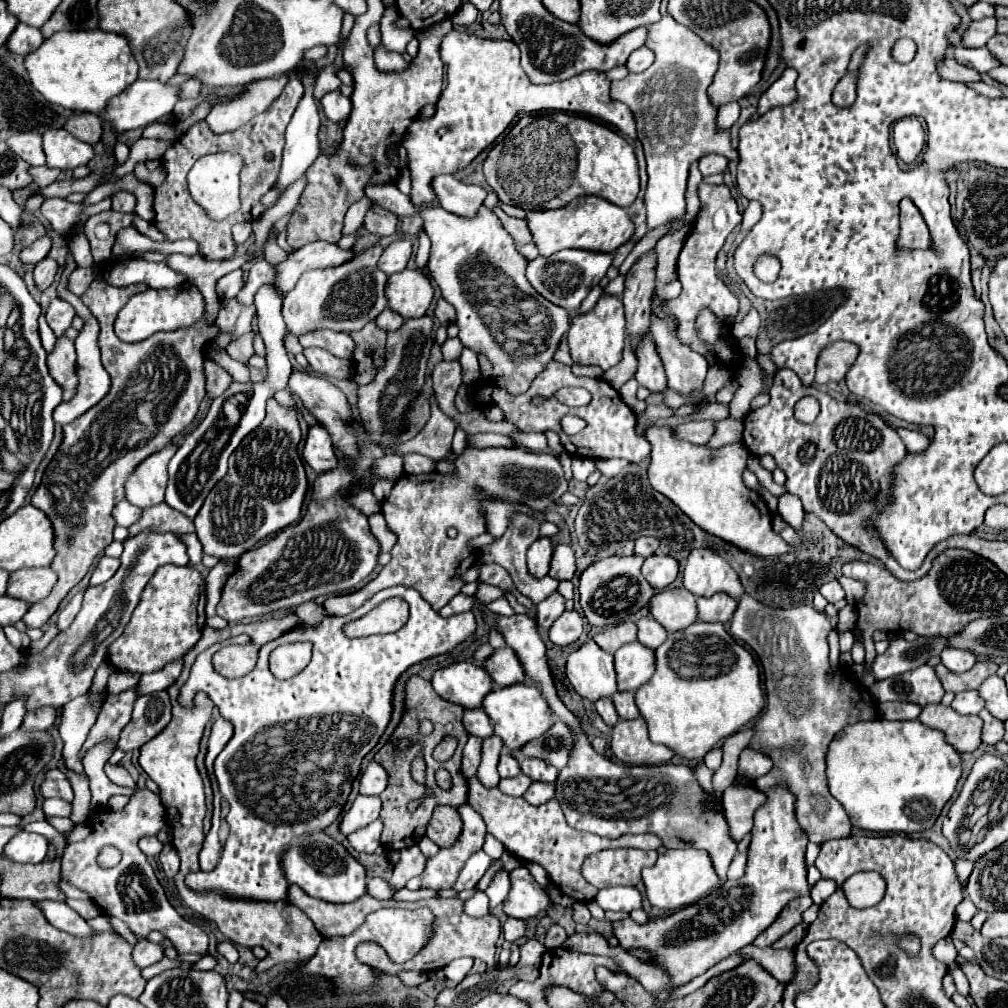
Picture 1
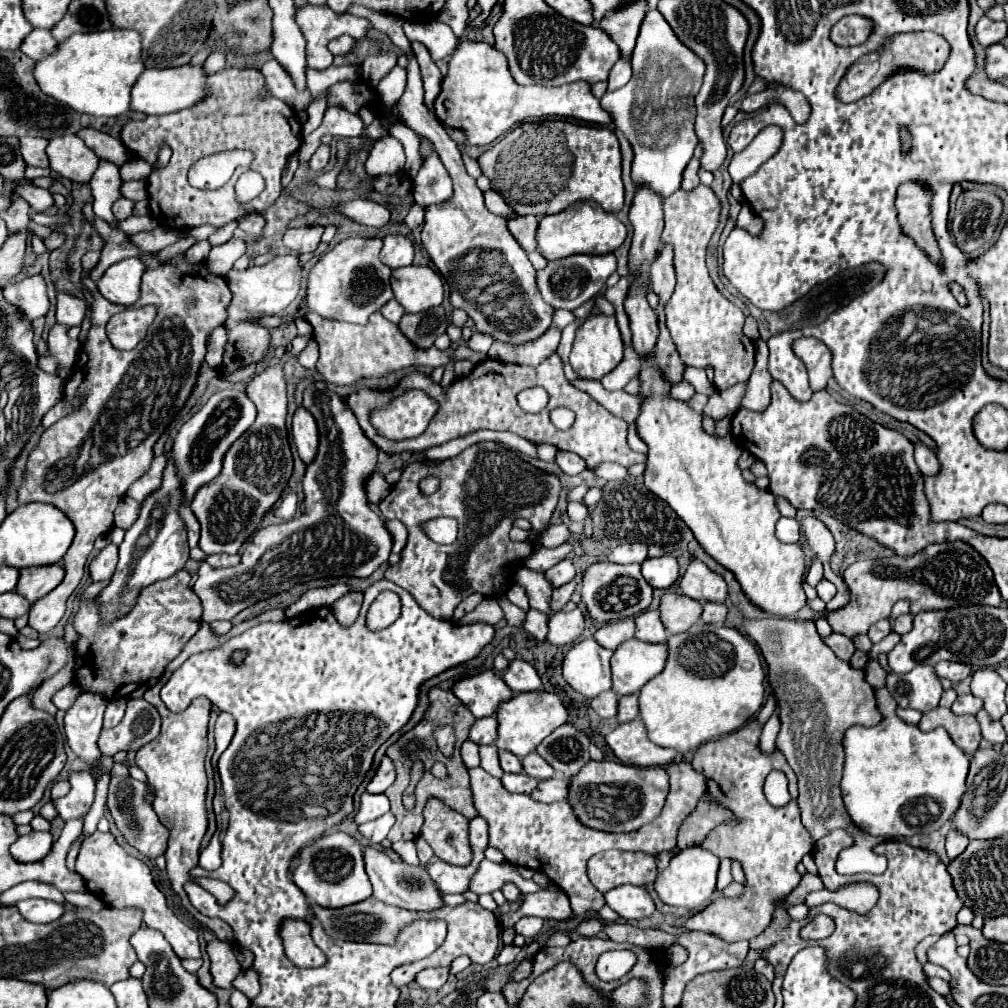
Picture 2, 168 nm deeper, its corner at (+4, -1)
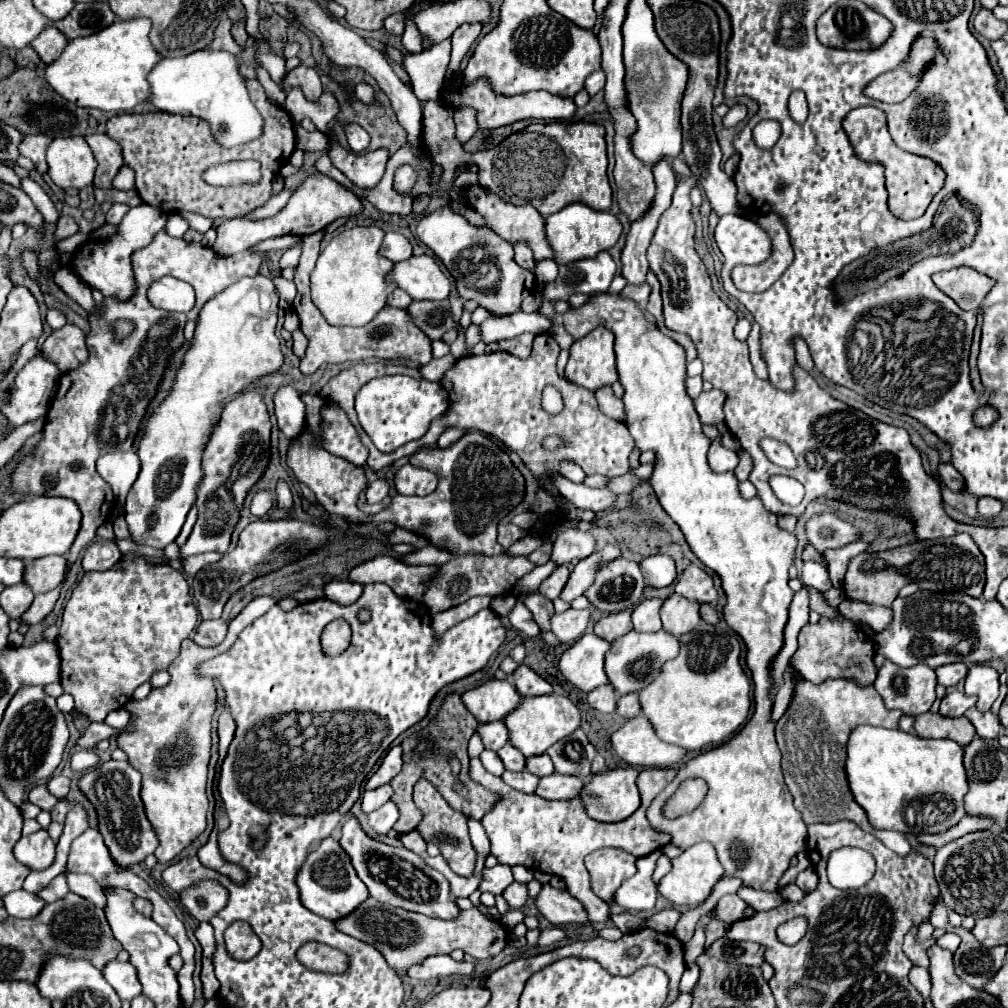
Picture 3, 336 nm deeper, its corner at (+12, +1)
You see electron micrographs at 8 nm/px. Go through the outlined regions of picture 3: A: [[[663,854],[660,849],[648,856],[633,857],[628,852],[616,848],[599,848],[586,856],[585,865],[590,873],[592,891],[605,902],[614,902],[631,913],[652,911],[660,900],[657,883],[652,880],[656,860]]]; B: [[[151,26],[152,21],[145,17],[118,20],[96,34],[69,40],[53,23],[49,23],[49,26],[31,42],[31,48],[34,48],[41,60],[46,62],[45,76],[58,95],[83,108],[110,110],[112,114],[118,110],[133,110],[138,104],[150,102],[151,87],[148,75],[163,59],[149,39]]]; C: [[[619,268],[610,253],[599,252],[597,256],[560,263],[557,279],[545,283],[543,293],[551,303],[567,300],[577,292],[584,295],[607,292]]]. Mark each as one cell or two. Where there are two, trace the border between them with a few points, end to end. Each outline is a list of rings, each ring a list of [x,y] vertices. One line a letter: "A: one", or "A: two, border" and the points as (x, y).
A: two, border (637, 858), (635, 860), (636, 871), (615, 890), (612, 897), (613, 901)
B: two, border (69, 40), (60, 55), (54, 61), (46, 64)
C: one

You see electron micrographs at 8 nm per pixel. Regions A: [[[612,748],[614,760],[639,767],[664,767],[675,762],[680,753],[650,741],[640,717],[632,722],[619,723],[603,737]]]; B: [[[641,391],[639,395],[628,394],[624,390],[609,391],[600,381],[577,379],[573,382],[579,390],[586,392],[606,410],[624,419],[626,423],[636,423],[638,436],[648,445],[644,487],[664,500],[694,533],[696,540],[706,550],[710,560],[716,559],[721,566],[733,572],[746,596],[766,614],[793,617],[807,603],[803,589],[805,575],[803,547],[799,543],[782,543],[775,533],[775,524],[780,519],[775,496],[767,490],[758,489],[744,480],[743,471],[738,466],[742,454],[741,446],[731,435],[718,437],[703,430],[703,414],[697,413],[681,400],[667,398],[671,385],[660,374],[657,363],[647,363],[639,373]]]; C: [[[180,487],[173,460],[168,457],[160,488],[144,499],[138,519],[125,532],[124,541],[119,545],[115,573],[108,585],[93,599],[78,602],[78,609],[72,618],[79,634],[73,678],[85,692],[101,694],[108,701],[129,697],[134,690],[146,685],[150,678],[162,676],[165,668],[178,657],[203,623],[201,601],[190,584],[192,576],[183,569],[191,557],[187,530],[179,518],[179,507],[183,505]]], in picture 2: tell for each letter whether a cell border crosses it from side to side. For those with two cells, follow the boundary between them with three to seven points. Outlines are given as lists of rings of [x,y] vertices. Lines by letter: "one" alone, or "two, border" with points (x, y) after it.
A: one
B: two, border (639, 395), (645, 400), (641, 404), (635, 422)
C: two, border (182, 569), (146, 586), (131, 610), (107, 625), (98, 622), (98, 610), (93, 599)

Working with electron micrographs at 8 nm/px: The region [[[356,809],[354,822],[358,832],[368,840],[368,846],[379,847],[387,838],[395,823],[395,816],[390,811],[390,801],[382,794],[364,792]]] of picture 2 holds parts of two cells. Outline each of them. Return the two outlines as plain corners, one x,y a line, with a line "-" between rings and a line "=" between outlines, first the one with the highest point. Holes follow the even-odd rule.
366,791
361,796
359,808
354,815
355,824
371,822
390,811
390,801
384,793
370,794
=
391,812
379,816
376,820
358,825
358,832
368,840
368,846
379,847
382,840
387,838
395,823
395,816

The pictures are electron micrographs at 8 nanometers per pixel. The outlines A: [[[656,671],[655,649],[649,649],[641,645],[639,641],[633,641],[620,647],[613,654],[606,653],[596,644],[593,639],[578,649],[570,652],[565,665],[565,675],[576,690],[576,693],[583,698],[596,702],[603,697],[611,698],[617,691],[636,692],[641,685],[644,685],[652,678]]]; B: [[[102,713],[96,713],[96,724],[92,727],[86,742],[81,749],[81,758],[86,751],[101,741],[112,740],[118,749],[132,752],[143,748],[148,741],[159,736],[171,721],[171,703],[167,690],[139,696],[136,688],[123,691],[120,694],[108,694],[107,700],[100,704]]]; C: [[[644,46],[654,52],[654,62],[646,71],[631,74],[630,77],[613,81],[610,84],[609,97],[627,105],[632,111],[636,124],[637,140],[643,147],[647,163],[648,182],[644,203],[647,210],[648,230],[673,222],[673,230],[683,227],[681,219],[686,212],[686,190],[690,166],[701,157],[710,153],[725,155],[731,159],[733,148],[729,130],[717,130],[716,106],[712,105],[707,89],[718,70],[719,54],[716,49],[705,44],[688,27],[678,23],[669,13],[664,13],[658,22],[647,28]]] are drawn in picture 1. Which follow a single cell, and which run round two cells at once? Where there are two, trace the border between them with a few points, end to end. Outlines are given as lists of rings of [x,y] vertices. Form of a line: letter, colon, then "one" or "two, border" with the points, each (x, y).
A: two, border (613, 654), (614, 672), (617, 690)
B: two, border (138, 695), (132, 704), (128, 722), (119, 731), (116, 744)
C: one

